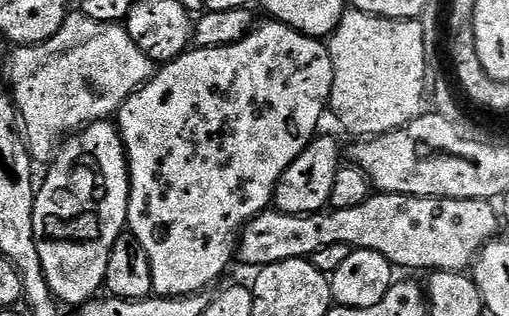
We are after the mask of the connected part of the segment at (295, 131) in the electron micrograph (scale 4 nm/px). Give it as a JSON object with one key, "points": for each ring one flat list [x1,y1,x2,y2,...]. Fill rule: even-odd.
{"points":[[273,19,265,23,267,25,259,24,244,39,231,45,217,45,211,49,194,47,179,55,175,61,165,62,142,88,121,105,116,114,118,132,126,146,126,159,130,166,130,202,126,223,129,232,134,233,147,252,153,292,159,297,190,297,194,293,209,290,209,285,229,267,230,260,235,260,243,227,256,215,271,208,278,180,286,168,310,146,319,132,318,120,322,112,327,112,334,82,334,64,327,42,304,35]]}

